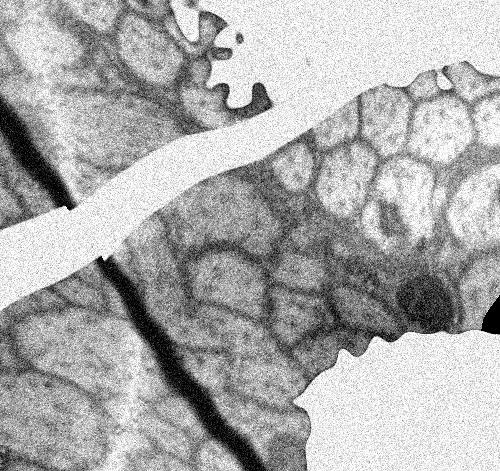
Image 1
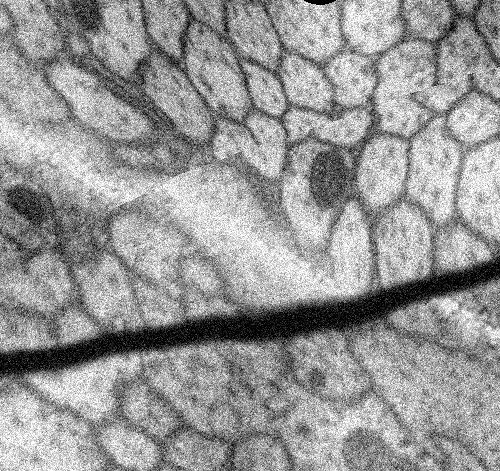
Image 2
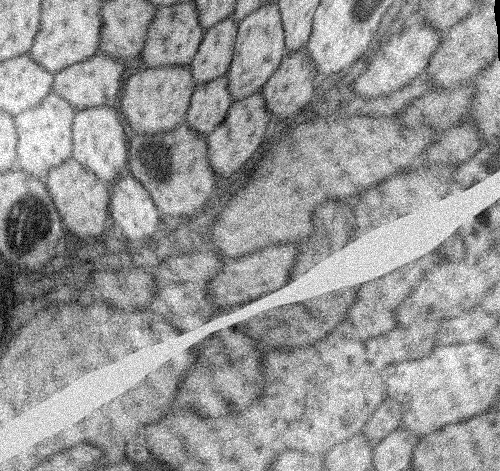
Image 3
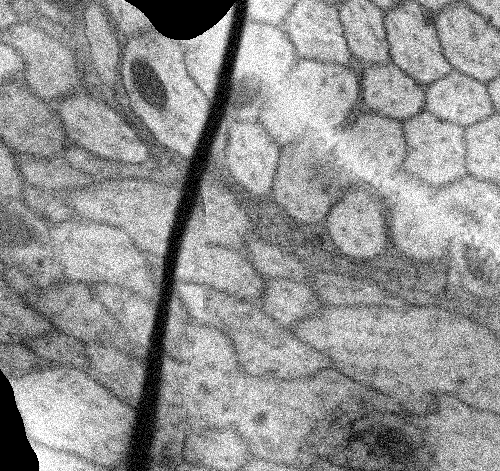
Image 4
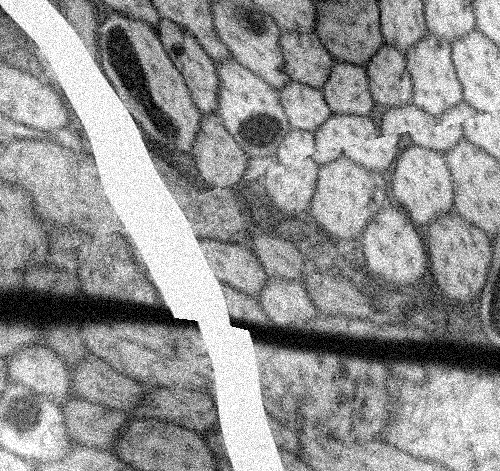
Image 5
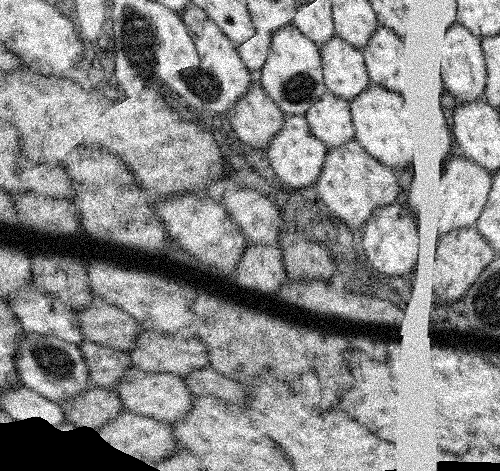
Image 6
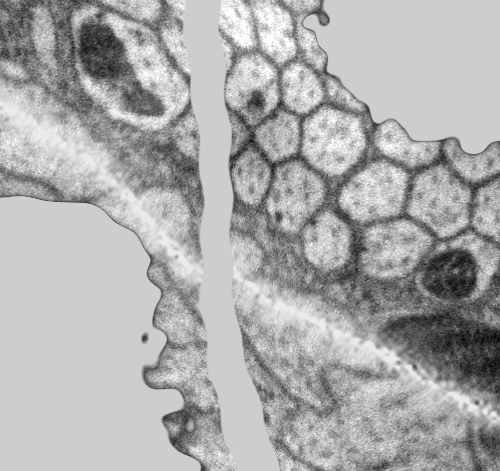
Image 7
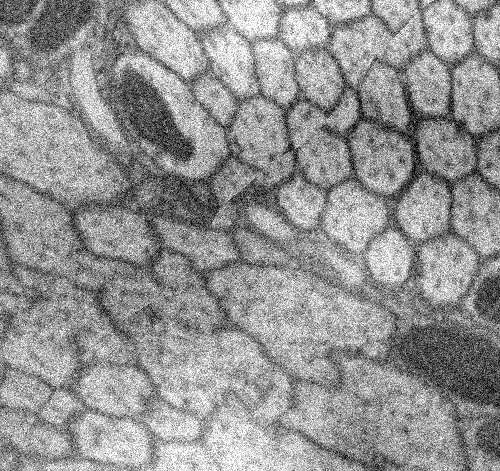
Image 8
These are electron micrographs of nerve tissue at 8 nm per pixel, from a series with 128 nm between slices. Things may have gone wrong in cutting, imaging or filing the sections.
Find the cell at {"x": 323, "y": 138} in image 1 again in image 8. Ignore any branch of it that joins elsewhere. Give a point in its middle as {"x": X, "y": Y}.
{"x": 424, "y": 210}

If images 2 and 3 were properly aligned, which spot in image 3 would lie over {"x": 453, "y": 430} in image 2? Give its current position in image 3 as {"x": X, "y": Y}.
{"x": 59, "y": 447}

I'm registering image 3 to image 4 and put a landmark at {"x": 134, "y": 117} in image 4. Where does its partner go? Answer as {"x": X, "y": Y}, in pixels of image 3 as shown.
{"x": 381, "y": 37}

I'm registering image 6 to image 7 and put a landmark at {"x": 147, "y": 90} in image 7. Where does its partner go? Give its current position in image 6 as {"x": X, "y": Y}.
{"x": 218, "y": 82}

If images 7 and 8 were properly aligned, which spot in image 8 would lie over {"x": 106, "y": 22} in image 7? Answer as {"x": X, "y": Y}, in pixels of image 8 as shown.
{"x": 134, "y": 58}

